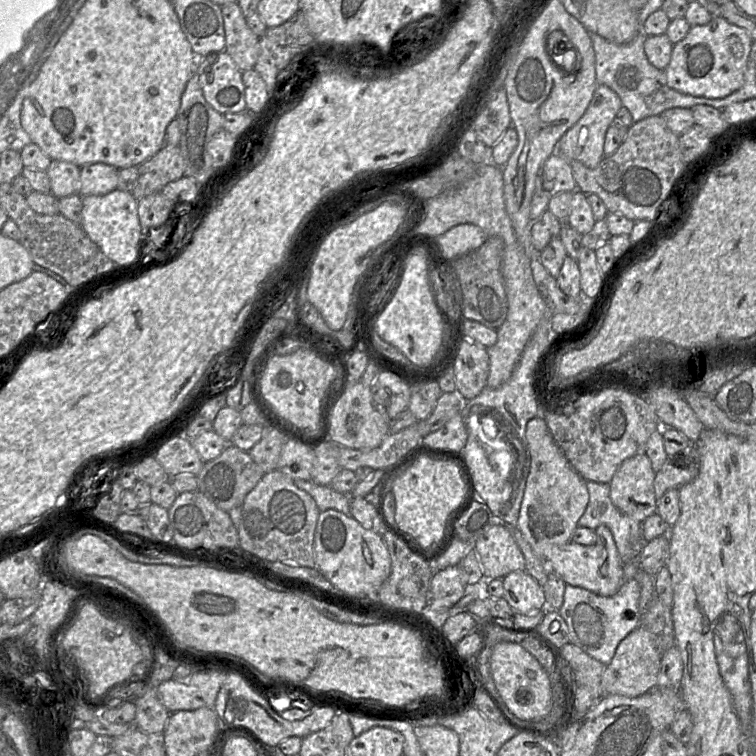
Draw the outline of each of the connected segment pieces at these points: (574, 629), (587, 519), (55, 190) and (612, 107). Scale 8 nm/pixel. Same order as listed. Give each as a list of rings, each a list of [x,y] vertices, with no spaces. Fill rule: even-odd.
[[[638,571],[633,579],[625,580],[613,596],[600,596],[584,588],[566,584],[563,604],[558,613],[568,627],[569,642],[607,666],[614,657],[619,643],[640,625],[641,615],[647,611],[649,603],[653,600],[653,589],[654,577],[644,571]]]
[[[588,481],[589,501],[578,526],[595,530],[600,525],[609,528],[623,564],[635,558],[647,543],[642,535],[642,523],[621,513],[610,498],[610,483]]]
[[[52,160],[46,171],[50,178],[50,193],[56,198],[79,193],[80,169],[70,162]]]
[[[597,85],[584,115],[560,138],[553,154],[563,156],[569,163],[577,160],[586,167],[594,169],[605,157],[605,135],[622,106],[620,97],[611,88],[606,85]]]

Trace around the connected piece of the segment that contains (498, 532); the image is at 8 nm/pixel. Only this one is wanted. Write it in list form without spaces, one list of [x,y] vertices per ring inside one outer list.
[[[493,525],[474,543],[485,579],[501,579],[514,571],[525,571],[524,556],[510,530]]]

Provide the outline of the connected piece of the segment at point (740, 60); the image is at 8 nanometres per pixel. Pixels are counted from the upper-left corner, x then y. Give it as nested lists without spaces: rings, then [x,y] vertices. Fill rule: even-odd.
[[[718,16],[705,25],[691,26],[684,39],[673,45],[670,62],[664,70],[667,85],[691,96],[724,98],[740,89],[753,39],[743,28]]]

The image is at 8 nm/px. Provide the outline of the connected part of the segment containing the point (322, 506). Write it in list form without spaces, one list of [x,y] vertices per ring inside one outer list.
[[[294,479],[295,485],[307,492],[319,510],[335,509],[350,514],[350,496],[335,491],[330,485],[319,485],[312,480]]]

